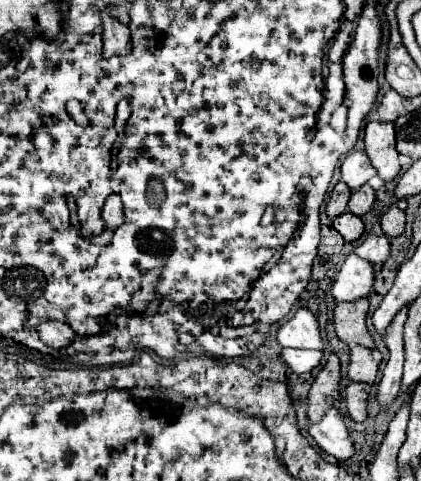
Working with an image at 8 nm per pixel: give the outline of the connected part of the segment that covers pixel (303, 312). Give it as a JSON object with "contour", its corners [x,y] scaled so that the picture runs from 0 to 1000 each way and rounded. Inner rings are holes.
{"contour":[[[708,642],[703,655],[665,680],[660,713],[703,726],[770,726],[751,655],[732,642]]]}

